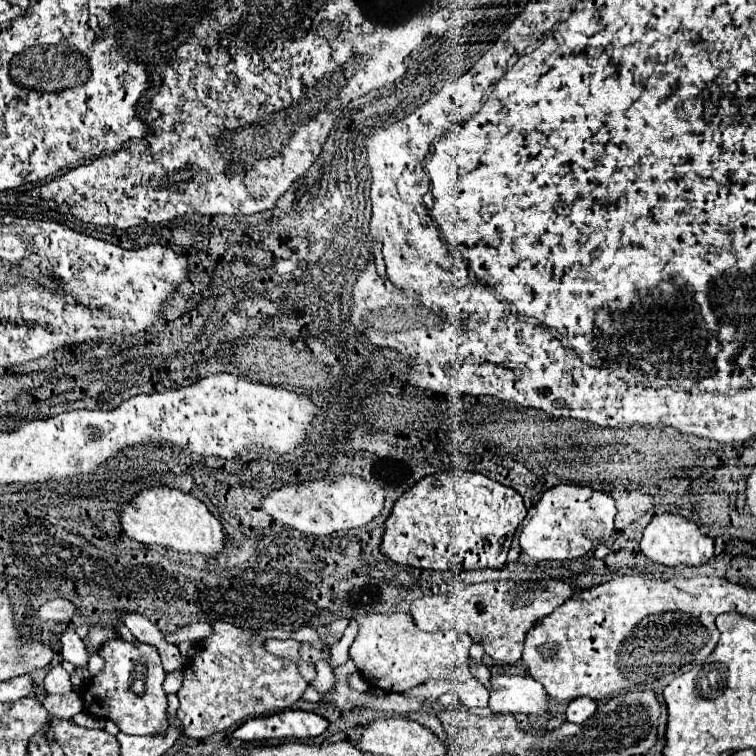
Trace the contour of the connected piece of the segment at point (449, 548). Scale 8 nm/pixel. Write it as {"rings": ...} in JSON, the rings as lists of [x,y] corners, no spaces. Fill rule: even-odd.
{"rings":[[[461,469],[433,473],[395,501],[385,521],[381,553],[395,563],[419,569],[501,569],[513,531],[523,519],[525,505],[515,489]]]}

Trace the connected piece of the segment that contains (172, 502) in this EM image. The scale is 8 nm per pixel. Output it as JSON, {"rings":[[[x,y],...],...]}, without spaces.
{"rings":[[[151,487],[139,491],[131,503],[119,509],[119,523],[131,539],[143,545],[161,545],[167,549],[187,551],[187,553],[205,553],[217,555],[223,551],[225,531],[221,523],[211,515],[211,511],[197,497],[183,493],[175,487]]]}

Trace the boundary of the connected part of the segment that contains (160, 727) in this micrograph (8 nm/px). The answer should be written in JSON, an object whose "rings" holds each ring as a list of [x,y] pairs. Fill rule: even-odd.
{"rings":[[[113,639],[101,645],[99,655],[105,665],[83,687],[83,711],[93,717],[111,719],[129,735],[163,733],[167,729],[167,693],[163,691],[165,671],[157,649],[139,641],[127,643],[125,639]]]}

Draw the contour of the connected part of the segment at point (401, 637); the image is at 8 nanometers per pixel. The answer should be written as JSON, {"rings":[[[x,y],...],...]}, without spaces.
{"rings":[[[377,613],[359,615],[355,619],[359,621],[361,629],[351,645],[349,655],[371,687],[405,693],[425,683],[427,679],[449,679],[455,685],[453,691],[467,709],[487,707],[489,691],[467,669],[467,655],[471,647],[471,639],[467,633],[425,633],[413,623],[409,613]]]}

